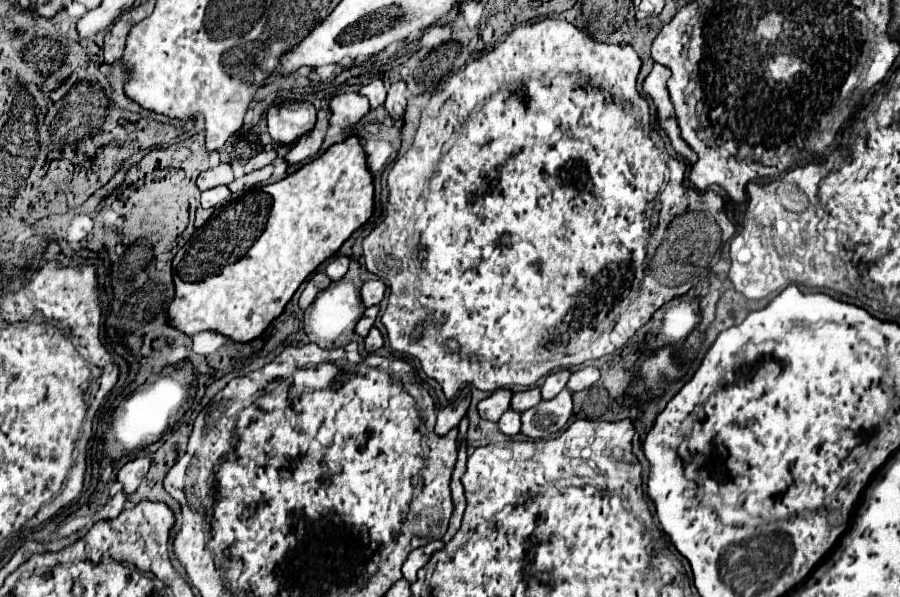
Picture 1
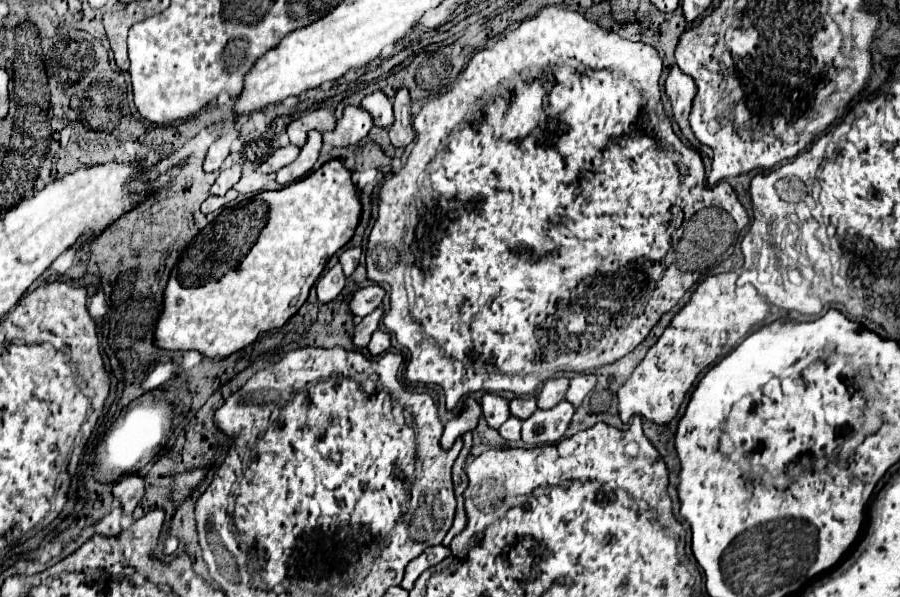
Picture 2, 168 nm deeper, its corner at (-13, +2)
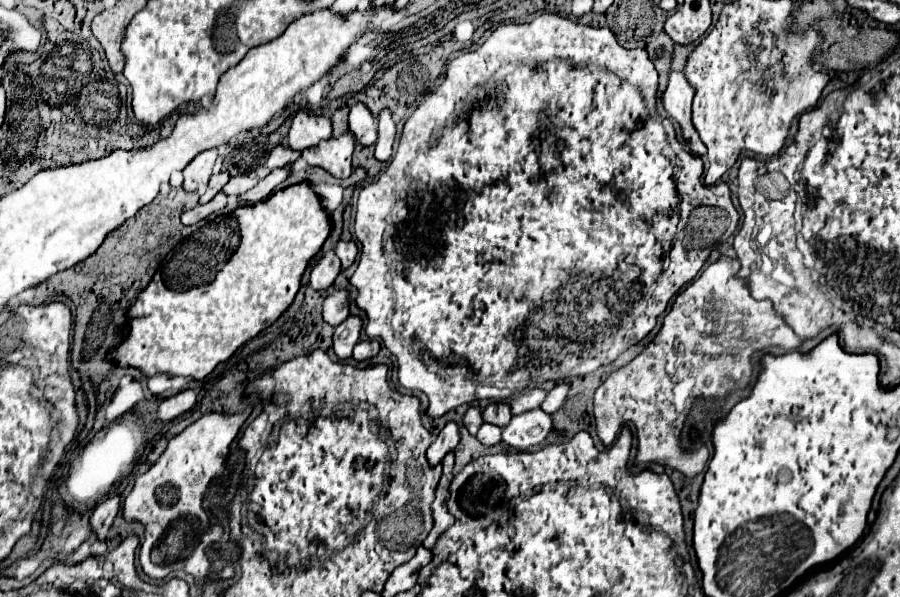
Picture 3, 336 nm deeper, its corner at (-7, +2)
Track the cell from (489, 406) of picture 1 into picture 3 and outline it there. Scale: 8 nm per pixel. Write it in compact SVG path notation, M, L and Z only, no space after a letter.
M471 406L463 418L463 424L469 428L471 434L475 434L481 428L481 406Z

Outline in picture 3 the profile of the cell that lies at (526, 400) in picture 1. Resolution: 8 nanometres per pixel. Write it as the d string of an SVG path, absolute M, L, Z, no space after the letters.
M491 402L483 410L483 420L489 424L495 424L495 426L507 426L511 418L513 418L513 414L509 412L507 402Z

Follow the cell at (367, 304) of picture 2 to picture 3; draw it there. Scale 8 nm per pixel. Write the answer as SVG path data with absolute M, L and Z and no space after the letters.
M339 290L327 296L323 306L323 318L331 326L339 326L349 316L349 292Z

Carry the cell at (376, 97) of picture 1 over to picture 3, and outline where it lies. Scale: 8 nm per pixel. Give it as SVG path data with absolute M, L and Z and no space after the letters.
M361 102L351 106L349 112L349 130L357 138L357 142L369 146L377 140L377 120L369 114L369 108Z

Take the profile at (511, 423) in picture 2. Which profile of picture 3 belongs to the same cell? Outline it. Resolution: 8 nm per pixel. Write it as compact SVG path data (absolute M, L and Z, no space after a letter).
M483 424L477 432L477 438L485 444L485 446L493 446L497 442L501 442L501 432L503 428L497 428L495 424Z

